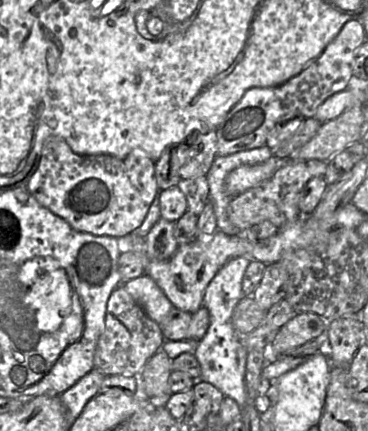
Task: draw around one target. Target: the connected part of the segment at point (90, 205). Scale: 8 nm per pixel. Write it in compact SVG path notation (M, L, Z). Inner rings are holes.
M49 136L44 141L38 167L26 187L41 206L64 219L73 229L116 238L125 238L141 226L160 191L155 176L155 162L142 149L133 149L123 158L81 155L75 153L59 136Z

